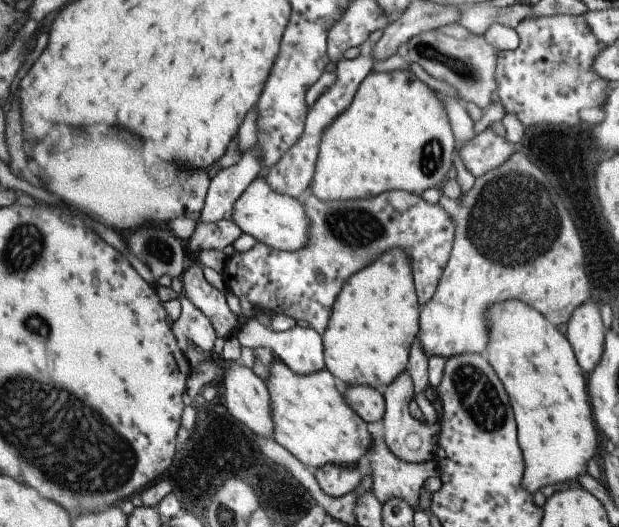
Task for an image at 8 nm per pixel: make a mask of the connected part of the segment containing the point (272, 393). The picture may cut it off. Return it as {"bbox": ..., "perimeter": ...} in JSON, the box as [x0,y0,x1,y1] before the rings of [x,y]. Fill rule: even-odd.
{"bbox":[263,358,372,470],"perimeter":[[[274,358],[269,373],[268,380],[263,382],[269,394],[275,443],[309,470],[319,469],[324,465],[351,469],[360,462],[364,462],[365,454],[372,446],[372,436],[367,431],[366,423],[355,412],[352,412],[351,408],[348,408],[339,384],[327,370],[322,369],[307,375],[295,375],[277,358]]]}

